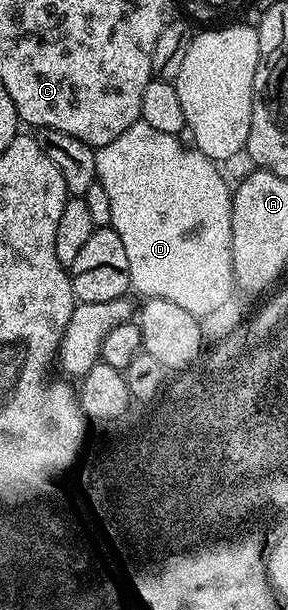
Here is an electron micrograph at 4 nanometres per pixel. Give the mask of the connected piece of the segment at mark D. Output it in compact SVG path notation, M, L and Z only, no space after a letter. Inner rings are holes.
M143 123L132 124L115 142L107 142L107 146L96 149L97 154L97 183L107 190L107 199L111 202L111 226L119 234L123 247L127 249L127 270L129 271L129 283L132 291L142 292L142 297L167 298L167 302L175 302L175 306L183 306L192 316L206 318L225 299L234 289L235 281L233 279L233 263L231 262L231 206L233 205L233 193L231 184L221 177L221 172L214 161L209 160L195 146L184 144L184 139L163 134L160 130L155 130L151 126Z

